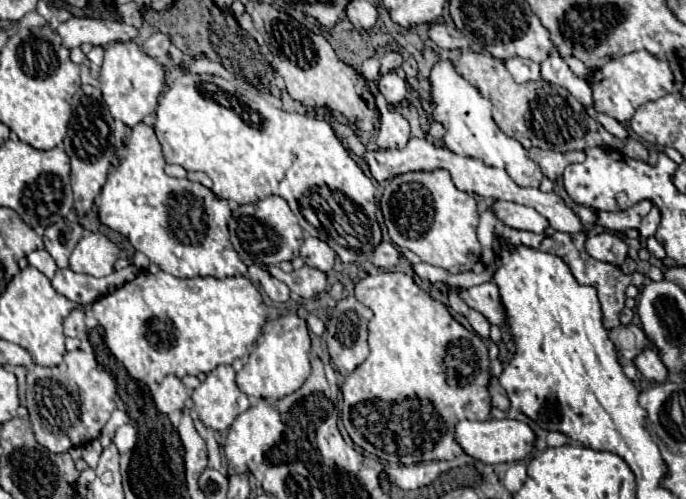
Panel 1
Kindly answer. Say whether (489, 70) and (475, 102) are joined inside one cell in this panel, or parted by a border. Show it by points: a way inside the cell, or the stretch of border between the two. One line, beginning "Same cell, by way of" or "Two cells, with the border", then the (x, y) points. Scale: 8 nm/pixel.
Two cells, with the border (455, 62), (456, 70), (474, 88), (477, 88), (484, 98), (488, 98), (492, 102), (492, 116), (497, 126), (507, 136), (515, 138), (515, 140)

